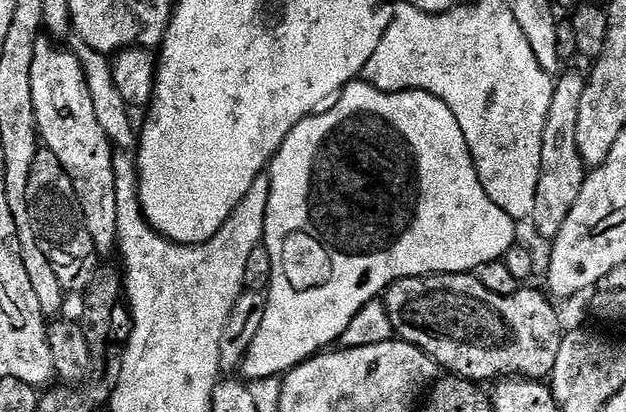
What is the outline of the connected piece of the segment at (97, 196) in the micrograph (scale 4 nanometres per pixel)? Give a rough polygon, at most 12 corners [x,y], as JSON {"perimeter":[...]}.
{"perimeter":[[32,55],[41,144],[72,179],[99,258],[118,244],[116,149],[80,63]]}

